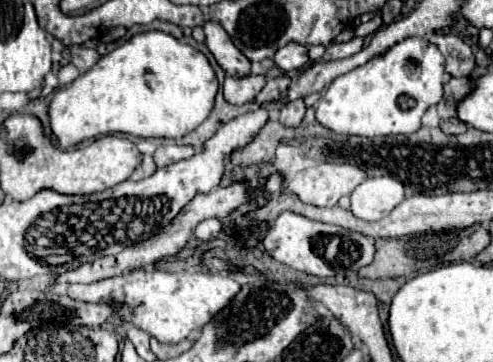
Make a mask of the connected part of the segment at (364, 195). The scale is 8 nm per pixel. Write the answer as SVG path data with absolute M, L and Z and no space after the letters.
M369 177L351 193L351 213L365 221L379 221L405 197L403 185L389 177Z

